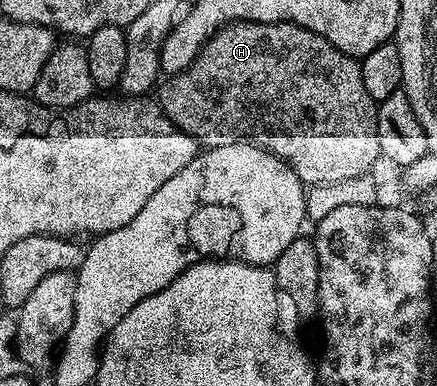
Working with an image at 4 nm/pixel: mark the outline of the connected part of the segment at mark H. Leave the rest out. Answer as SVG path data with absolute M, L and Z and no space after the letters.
M226 23L221 30L205 41L201 52L186 71L181 71L178 75L170 75L164 81L165 84L164 82L160 84L160 87L162 86L161 96L159 96L161 110L180 131L186 131L189 136L196 139L202 148L222 147L248 141L255 144L256 147L265 148L273 155L278 155L300 177L302 183L310 188L330 187L333 183L351 181L360 175L370 174L374 170L372 167L381 159L379 133L377 132L378 104L371 97L371 93L367 93L363 85L360 62L354 56L342 55L326 39L294 23Z

